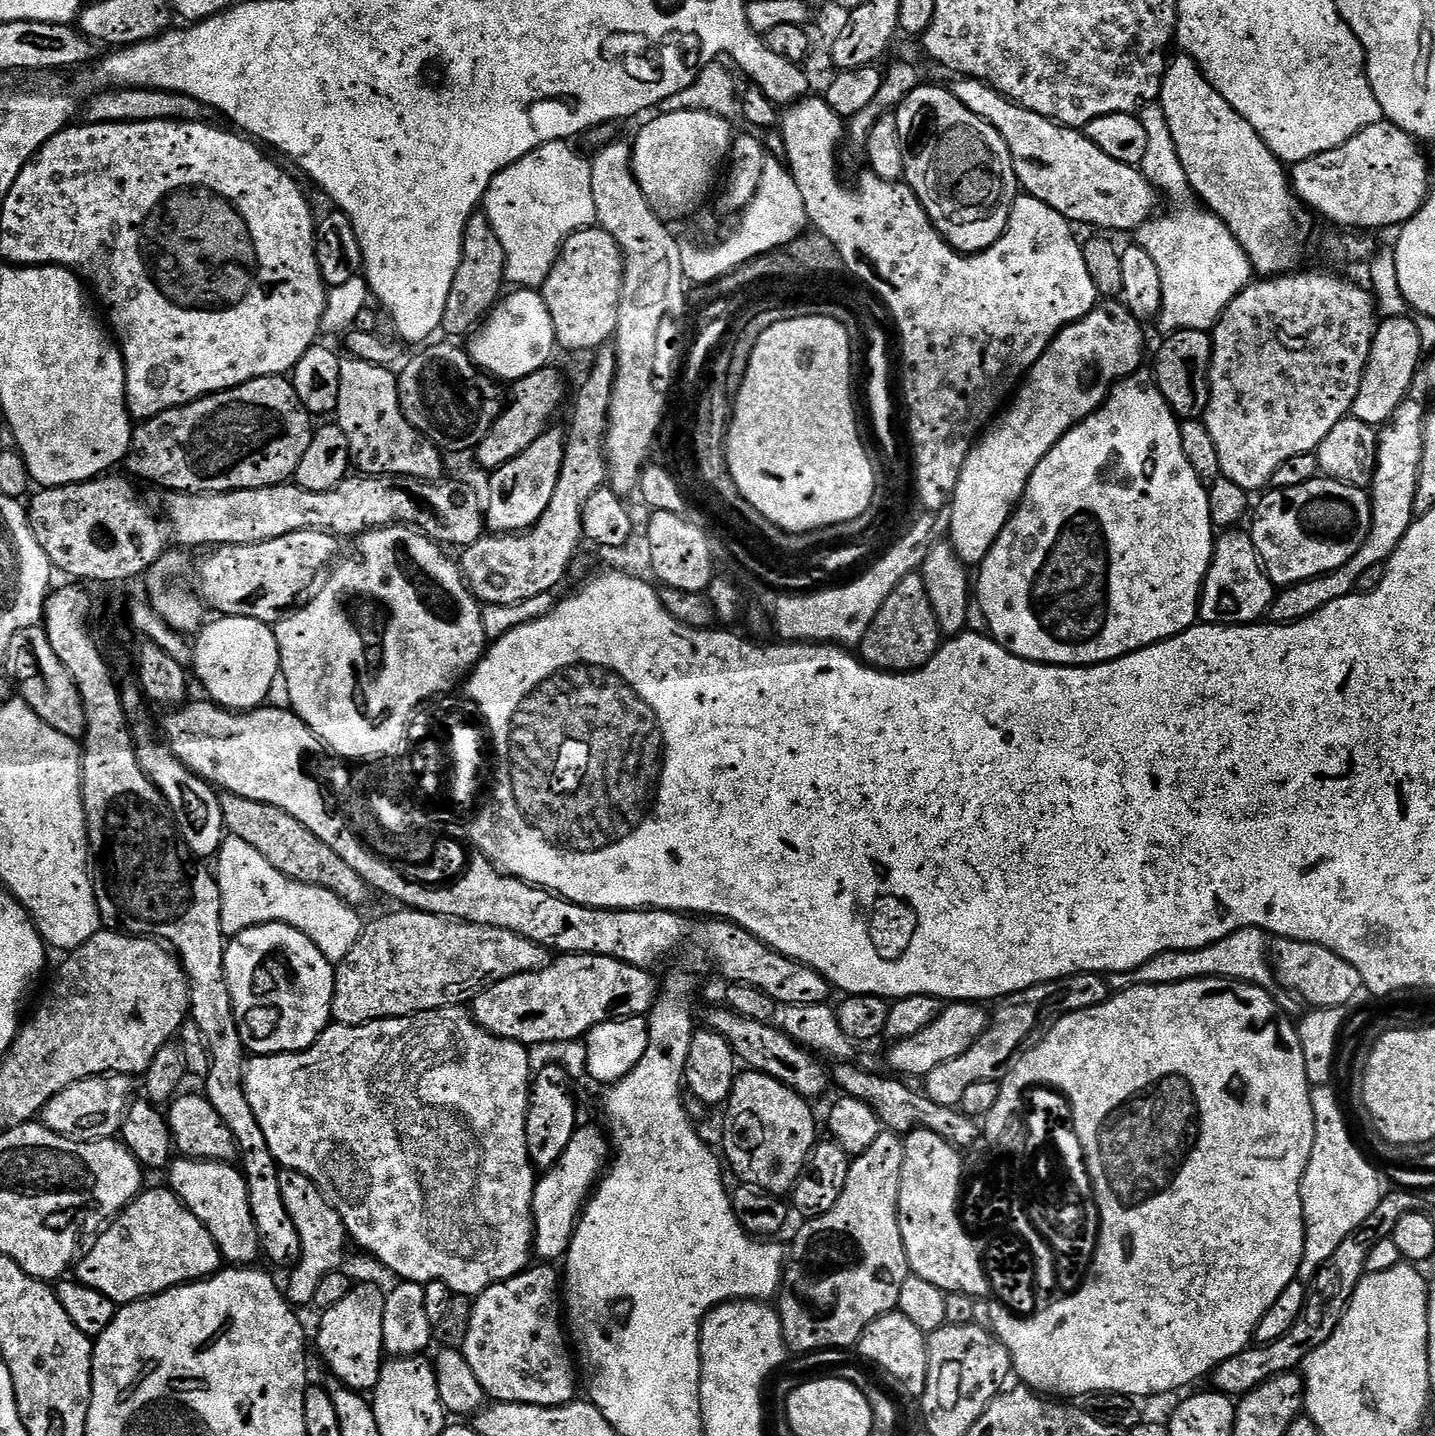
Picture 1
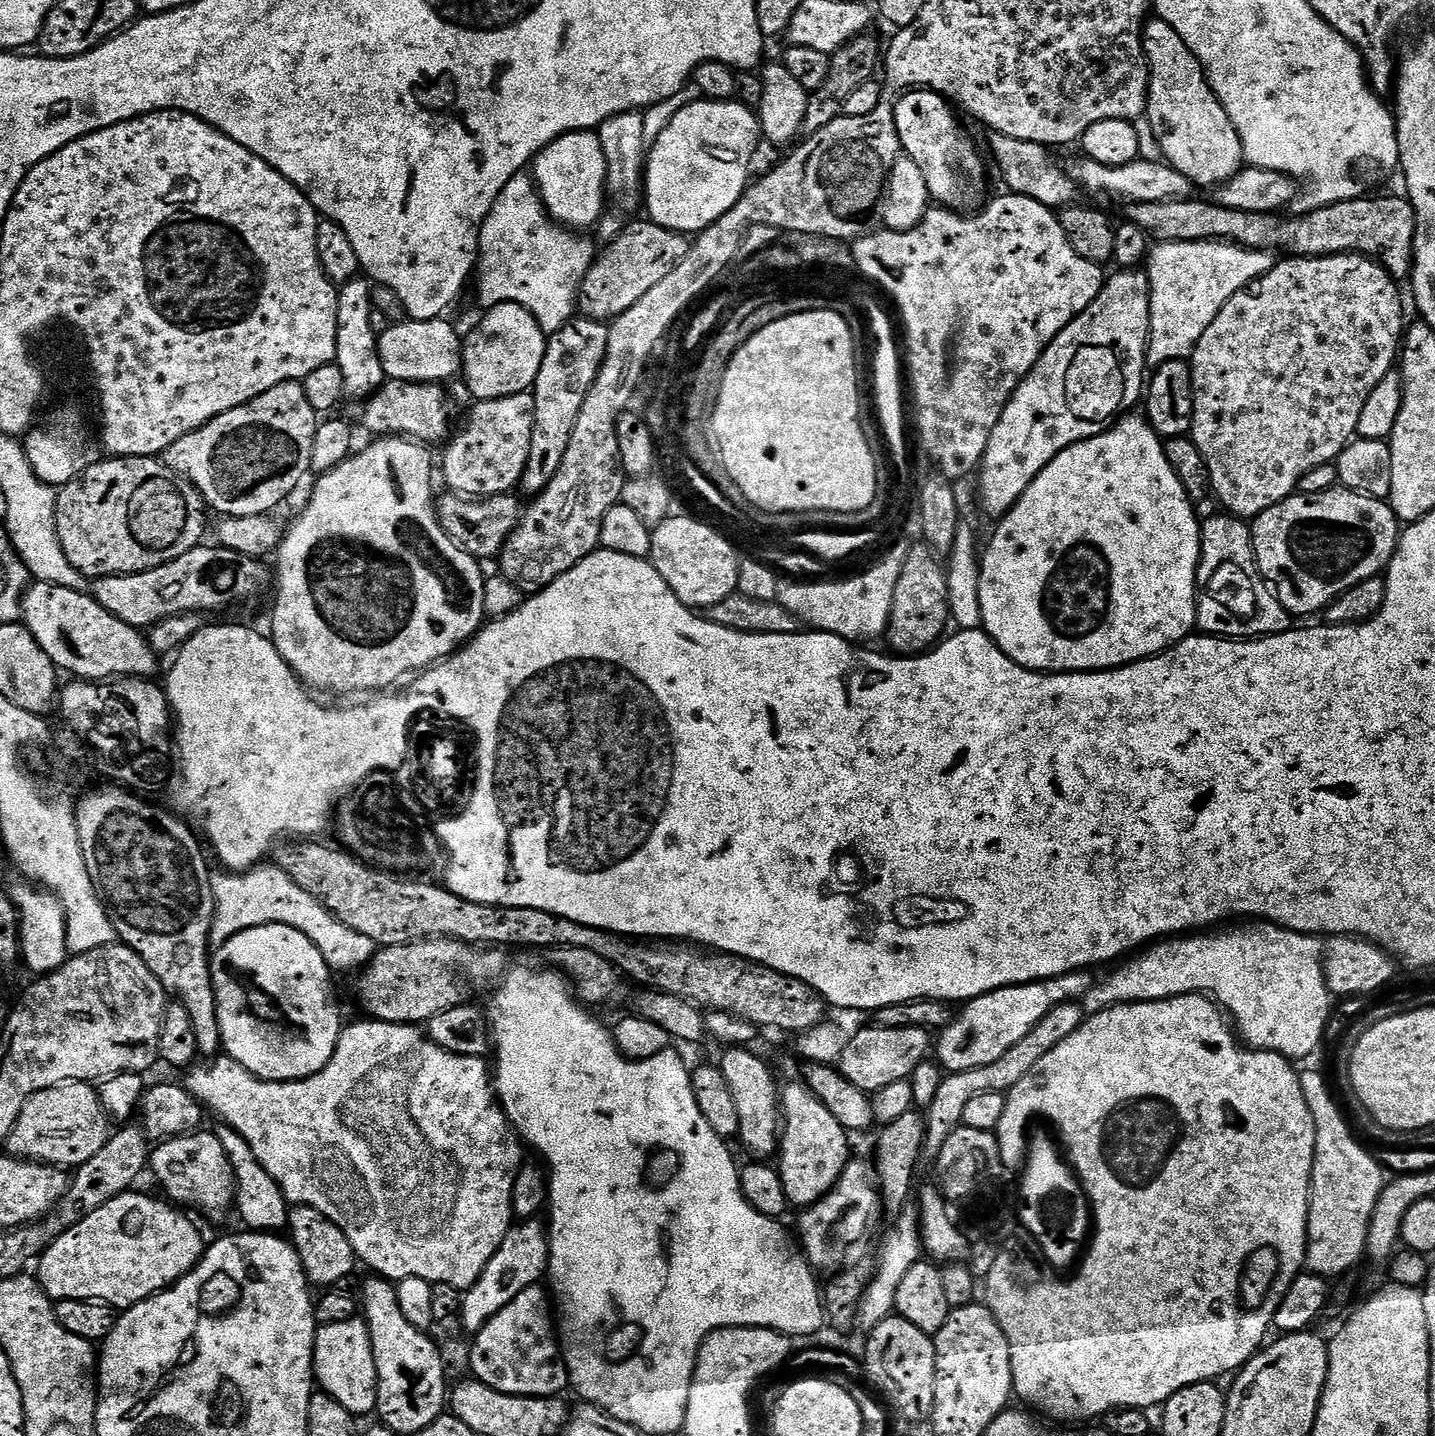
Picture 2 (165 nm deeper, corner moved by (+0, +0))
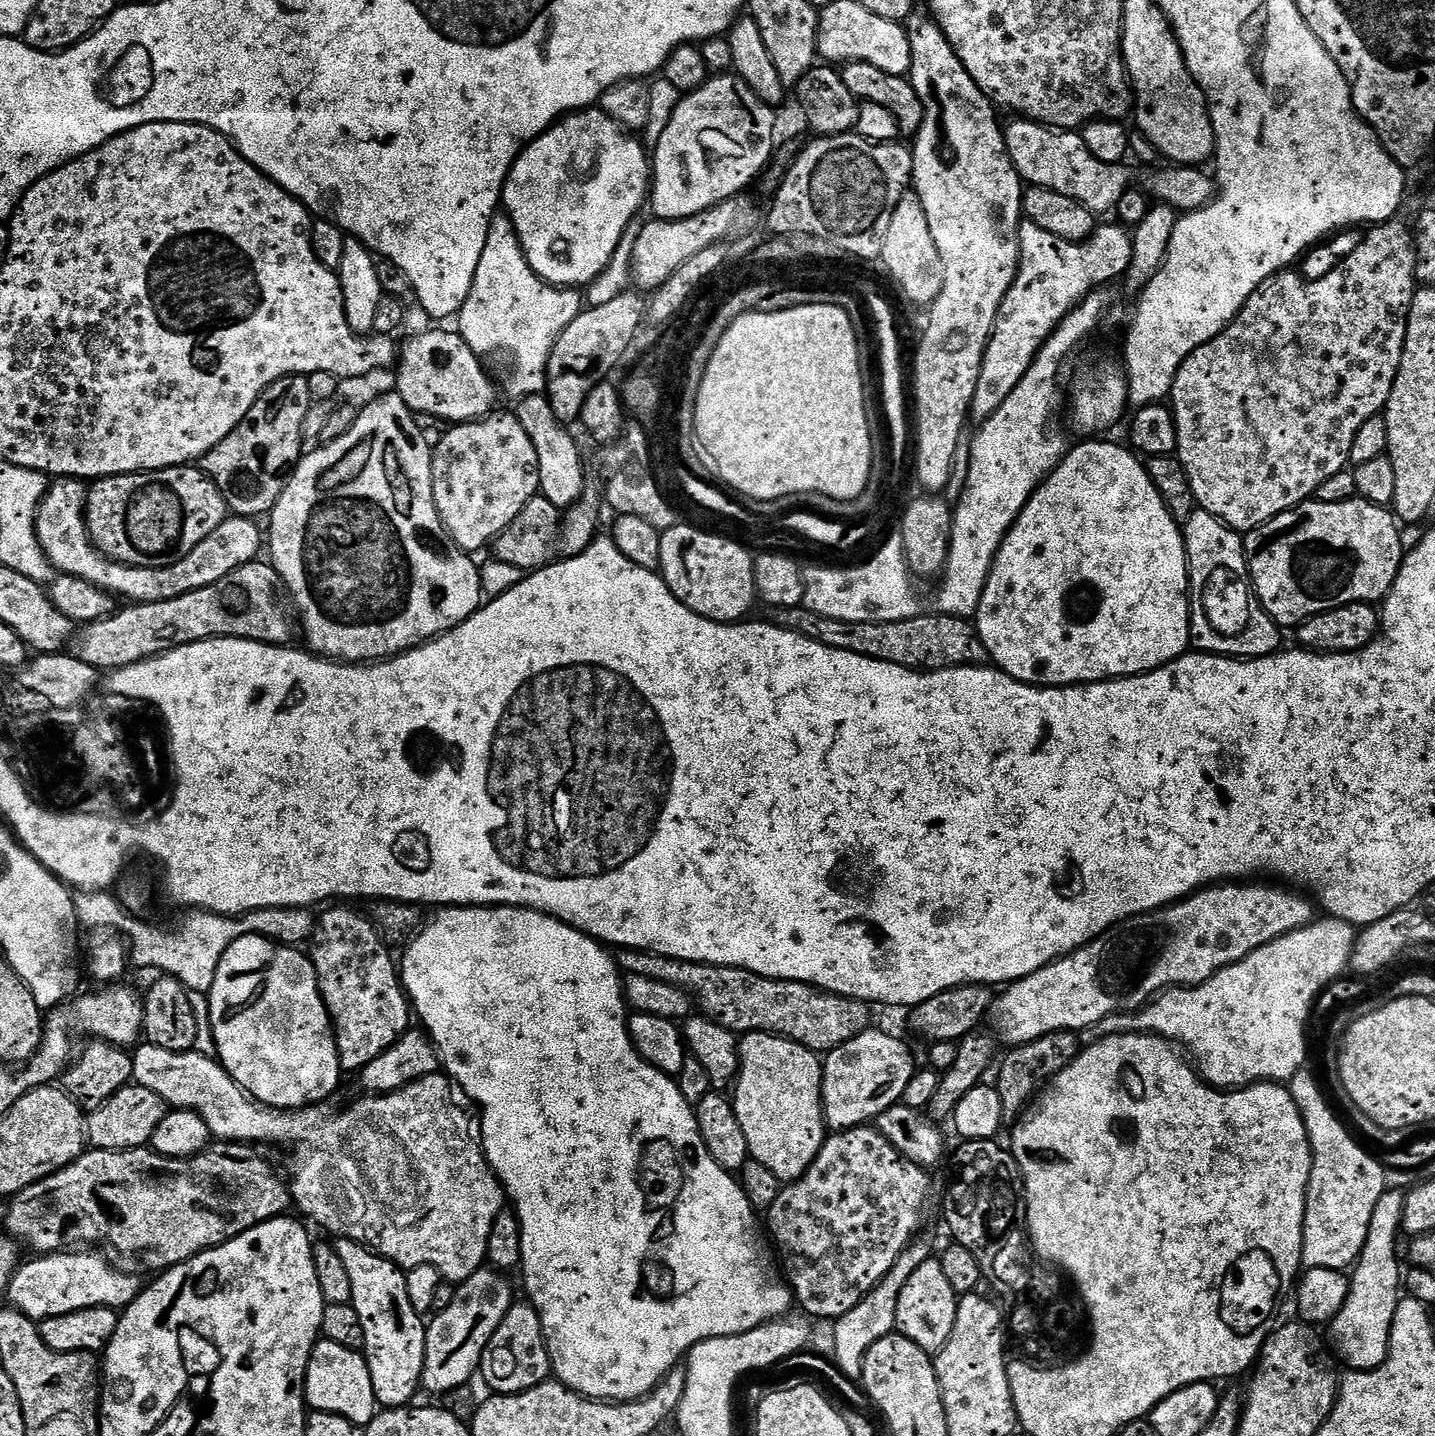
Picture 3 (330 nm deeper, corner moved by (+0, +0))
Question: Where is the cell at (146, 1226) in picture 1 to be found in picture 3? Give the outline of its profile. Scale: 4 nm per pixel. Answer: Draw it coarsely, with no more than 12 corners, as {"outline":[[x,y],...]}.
{"outline":[[100,1252],[21,1263],[7,1303],[37,1322],[127,1308],[141,1277]]}

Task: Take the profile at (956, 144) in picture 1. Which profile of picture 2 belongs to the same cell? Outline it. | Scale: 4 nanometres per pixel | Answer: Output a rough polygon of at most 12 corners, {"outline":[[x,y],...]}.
{"outline":[[938,92],[894,107],[903,155],[957,214],[986,203],[984,164]]}

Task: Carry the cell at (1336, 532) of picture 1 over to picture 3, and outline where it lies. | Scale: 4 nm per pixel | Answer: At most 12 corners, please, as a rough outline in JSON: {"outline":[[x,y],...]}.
{"outline":[[1313,498],[1244,536],[1281,626],[1383,601],[1387,507]]}

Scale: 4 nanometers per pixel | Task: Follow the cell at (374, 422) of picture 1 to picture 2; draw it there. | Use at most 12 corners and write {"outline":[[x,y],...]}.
{"outline":[[373,285],[339,289],[334,363],[349,397],[367,398],[386,379],[370,326]]}

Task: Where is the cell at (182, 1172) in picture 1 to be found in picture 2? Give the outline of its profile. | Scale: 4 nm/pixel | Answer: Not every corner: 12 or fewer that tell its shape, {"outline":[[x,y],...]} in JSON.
{"outline":[[215,1131],[151,1149],[150,1172],[177,1205],[212,1220],[234,1208],[236,1176]]}

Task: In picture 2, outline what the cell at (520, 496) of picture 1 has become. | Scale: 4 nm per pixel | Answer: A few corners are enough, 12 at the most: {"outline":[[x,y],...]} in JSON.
{"outline":[[583,314],[547,337],[530,389],[534,430],[518,485],[558,474],[606,358],[608,324]]}

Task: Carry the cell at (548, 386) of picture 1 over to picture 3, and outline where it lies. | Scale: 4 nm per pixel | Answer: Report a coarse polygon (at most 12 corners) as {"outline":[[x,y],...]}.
{"outline":[[519,415],[449,427],[434,506],[477,554],[540,490]]}

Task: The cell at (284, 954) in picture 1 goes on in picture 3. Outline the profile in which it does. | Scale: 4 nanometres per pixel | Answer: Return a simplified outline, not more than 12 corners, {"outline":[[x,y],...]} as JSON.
{"outline":[[238,938],[206,993],[215,1055],[268,1108],[340,1084],[311,955]]}

